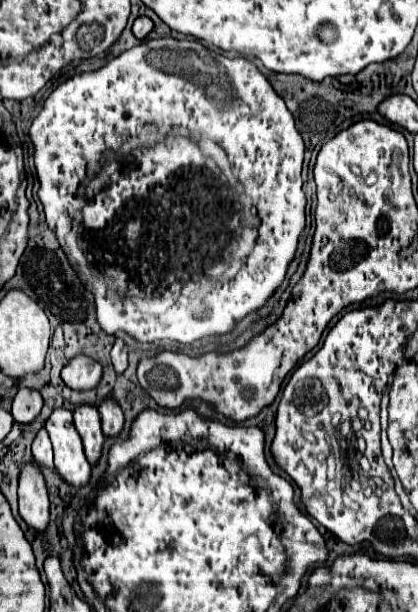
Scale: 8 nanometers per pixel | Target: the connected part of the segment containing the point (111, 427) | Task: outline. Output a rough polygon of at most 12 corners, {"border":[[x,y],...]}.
{"border":[[113,397],[99,403],[103,433],[115,437],[123,429],[123,411]]}

